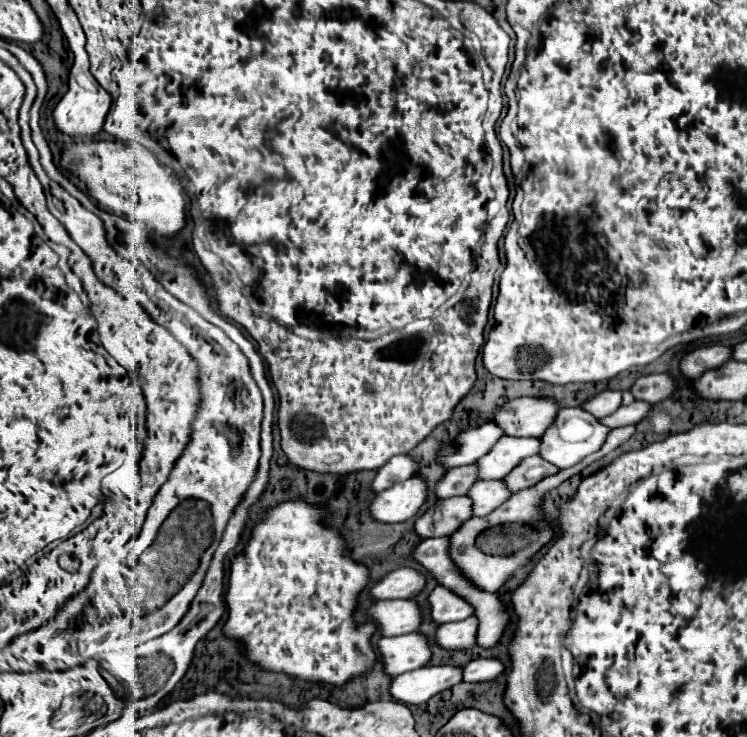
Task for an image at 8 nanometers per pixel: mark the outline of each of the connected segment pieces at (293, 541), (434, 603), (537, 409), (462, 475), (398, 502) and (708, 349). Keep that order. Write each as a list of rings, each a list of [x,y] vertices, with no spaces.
[[[283,502],[267,512],[265,520],[255,526],[247,548],[231,564],[227,590],[229,620],[225,634],[243,640],[247,658],[265,670],[287,672],[299,680],[343,686],[375,664],[377,656],[369,642],[377,628],[373,621],[355,624],[353,620],[358,595],[369,583],[369,570],[349,560],[339,532],[321,524],[321,512],[319,506],[307,502]]]
[[[435,586],[431,590],[427,602],[431,608],[431,618],[437,624],[457,622],[457,620],[465,620],[465,618],[473,616],[473,608],[463,598],[459,598],[457,594],[453,594],[441,586]]]
[[[515,398],[515,400],[505,402],[497,410],[493,422],[501,424],[501,430],[507,436],[519,436],[519,438],[521,436],[541,436],[549,428],[549,424],[553,422],[557,410],[559,410],[559,406],[551,398]]]
[[[459,466],[449,472],[435,484],[433,492],[437,498],[449,498],[449,496],[463,496],[471,488],[471,484],[477,482],[477,466]]]
[[[413,476],[379,492],[371,502],[371,516],[379,522],[405,522],[417,514],[417,510],[425,502],[425,494],[425,480]]]
[[[699,346],[683,354],[679,368],[683,378],[699,378],[709,368],[719,368],[731,358],[731,348],[725,346]]]

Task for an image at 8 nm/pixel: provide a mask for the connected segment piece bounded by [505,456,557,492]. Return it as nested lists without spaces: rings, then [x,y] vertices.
[[[529,456],[529,458],[521,460],[521,464],[517,464],[517,468],[513,468],[513,472],[509,472],[509,476],[505,476],[505,484],[507,484],[509,492],[517,492],[517,490],[537,484],[537,480],[543,480],[545,476],[551,476],[555,472],[557,472],[557,468],[553,464],[545,462],[539,456]]]

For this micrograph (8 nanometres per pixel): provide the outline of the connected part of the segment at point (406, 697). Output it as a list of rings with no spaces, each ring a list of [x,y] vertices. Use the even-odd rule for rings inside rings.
[[[421,666],[391,680],[389,694],[401,702],[419,706],[431,696],[453,688],[461,682],[461,668],[455,666]]]

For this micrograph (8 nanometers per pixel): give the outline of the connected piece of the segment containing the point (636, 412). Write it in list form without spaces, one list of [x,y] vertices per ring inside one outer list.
[[[633,402],[629,406],[621,406],[617,408],[617,412],[605,416],[605,420],[599,420],[601,424],[605,424],[607,428],[619,428],[619,426],[627,426],[627,424],[639,424],[651,410],[651,404],[647,402]]]

